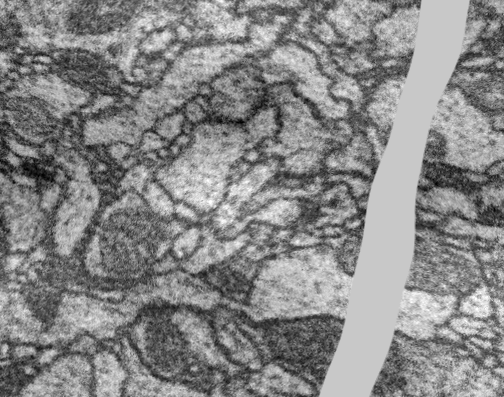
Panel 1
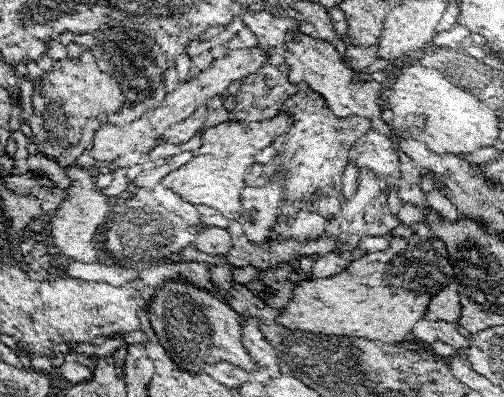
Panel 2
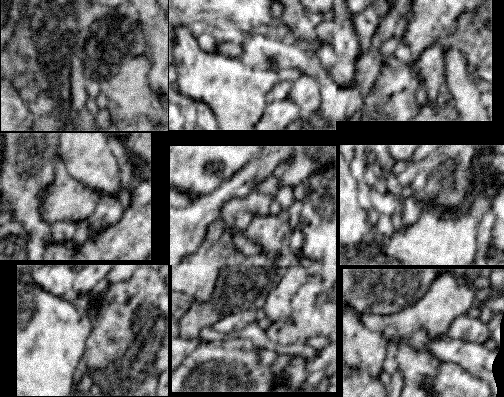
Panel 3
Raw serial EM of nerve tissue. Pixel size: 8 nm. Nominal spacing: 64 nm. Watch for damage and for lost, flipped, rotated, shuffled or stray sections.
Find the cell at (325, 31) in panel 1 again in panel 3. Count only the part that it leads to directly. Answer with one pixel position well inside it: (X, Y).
(65, 230)

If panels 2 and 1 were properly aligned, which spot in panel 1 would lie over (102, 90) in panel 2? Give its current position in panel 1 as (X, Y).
(70, 94)

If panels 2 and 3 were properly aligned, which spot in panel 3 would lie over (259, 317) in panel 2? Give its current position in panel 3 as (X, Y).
(204, 321)

